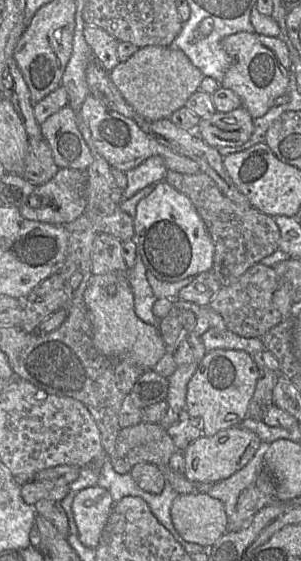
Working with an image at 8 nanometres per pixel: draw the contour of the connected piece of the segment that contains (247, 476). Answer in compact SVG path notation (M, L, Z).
M261 442L251 460L239 471L230 477L212 484L207 495L220 500L224 506L227 518L235 511L240 493L255 479L258 472L264 467L263 457L270 443Z

